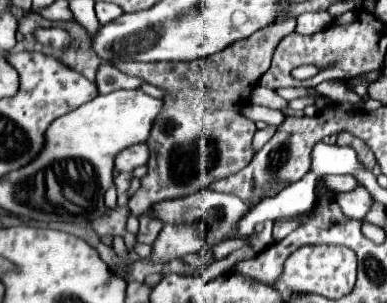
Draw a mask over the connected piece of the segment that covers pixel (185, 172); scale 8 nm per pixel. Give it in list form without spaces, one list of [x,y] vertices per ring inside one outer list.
[[[295,19],[273,23],[261,31],[255,31],[253,37],[243,39],[241,43],[231,43],[217,55],[189,63],[115,63],[115,67],[119,67],[123,73],[135,75],[145,83],[175,93],[173,99],[165,99],[165,111],[155,119],[151,137],[147,139],[151,149],[151,159],[147,163],[149,171],[141,179],[141,189],[129,199],[131,215],[126,224],[129,232],[137,234],[137,217],[147,213],[153,203],[197,193],[249,165],[253,157],[251,139],[255,133],[255,123],[247,117],[241,117],[235,107],[249,101],[253,85],[269,69],[277,43],[291,33],[295,25]]]

